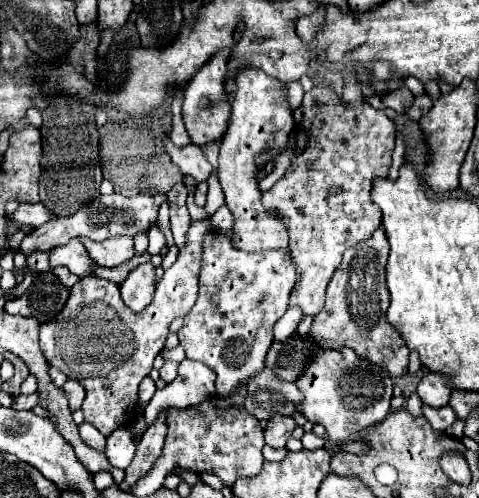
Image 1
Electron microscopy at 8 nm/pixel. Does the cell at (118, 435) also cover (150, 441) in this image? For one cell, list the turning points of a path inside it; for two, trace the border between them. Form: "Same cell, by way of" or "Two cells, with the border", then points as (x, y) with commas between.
Two cells, with the border (125, 470), (132, 464), (133, 458), (135, 457), (135, 440)

